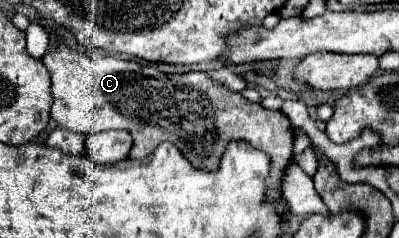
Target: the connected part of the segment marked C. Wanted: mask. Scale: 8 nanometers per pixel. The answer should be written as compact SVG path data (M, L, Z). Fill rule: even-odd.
M66 47L56 51L48 51L42 57L44 67L50 73L52 81L52 109L50 115L54 121L76 133L94 133L98 129L126 129L130 131L134 145L130 151L130 159L148 157L160 143L174 143L180 153L198 169L214 171L220 165L220 159L230 141L248 141L254 149L264 151L270 157L270 175L266 177L266 197L264 201L278 201L282 197L282 179L286 167L292 161L294 147L294 127L290 119L282 111L264 109L260 103L246 101L240 93L226 89L224 85L212 81L206 73L182 73L182 75L166 75L158 71L154 65L108 57L100 53L78 53Z

